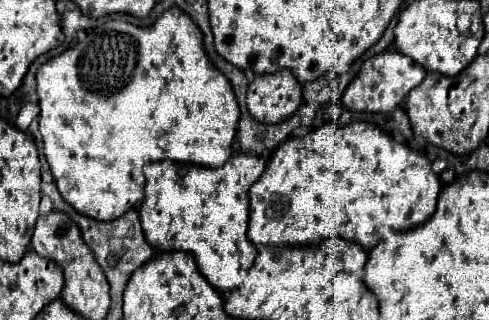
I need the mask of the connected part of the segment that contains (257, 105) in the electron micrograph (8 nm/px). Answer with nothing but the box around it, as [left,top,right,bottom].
[247,70,301,124]

